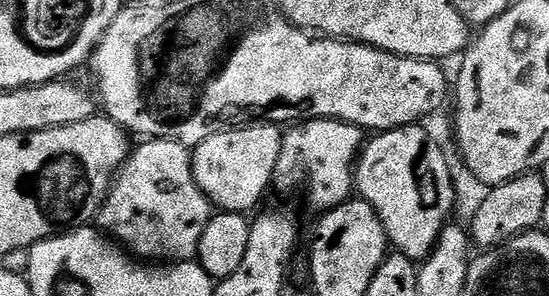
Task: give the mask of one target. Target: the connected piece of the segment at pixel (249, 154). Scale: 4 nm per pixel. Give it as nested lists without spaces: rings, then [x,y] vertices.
[[[253,123],[238,129],[215,133],[191,150],[194,179],[217,210],[225,213],[251,214],[251,209],[263,199],[264,192],[273,188],[272,176],[276,170],[281,147],[282,129],[276,123]]]

